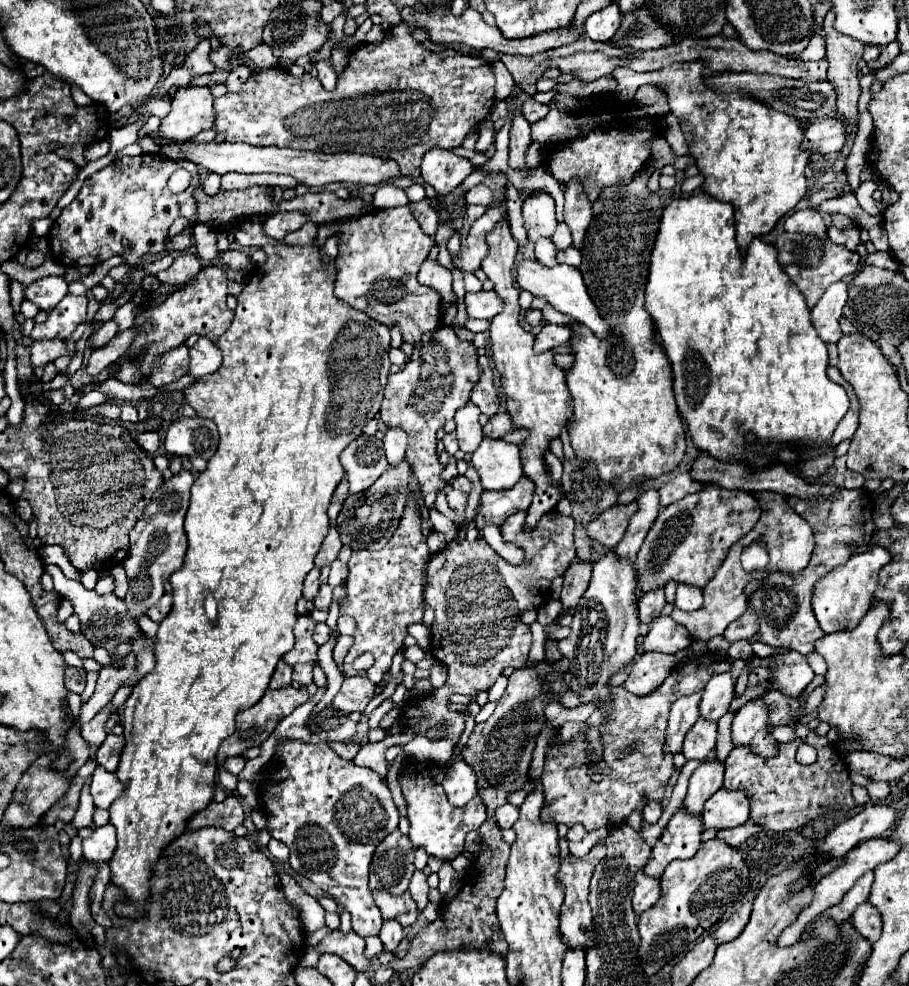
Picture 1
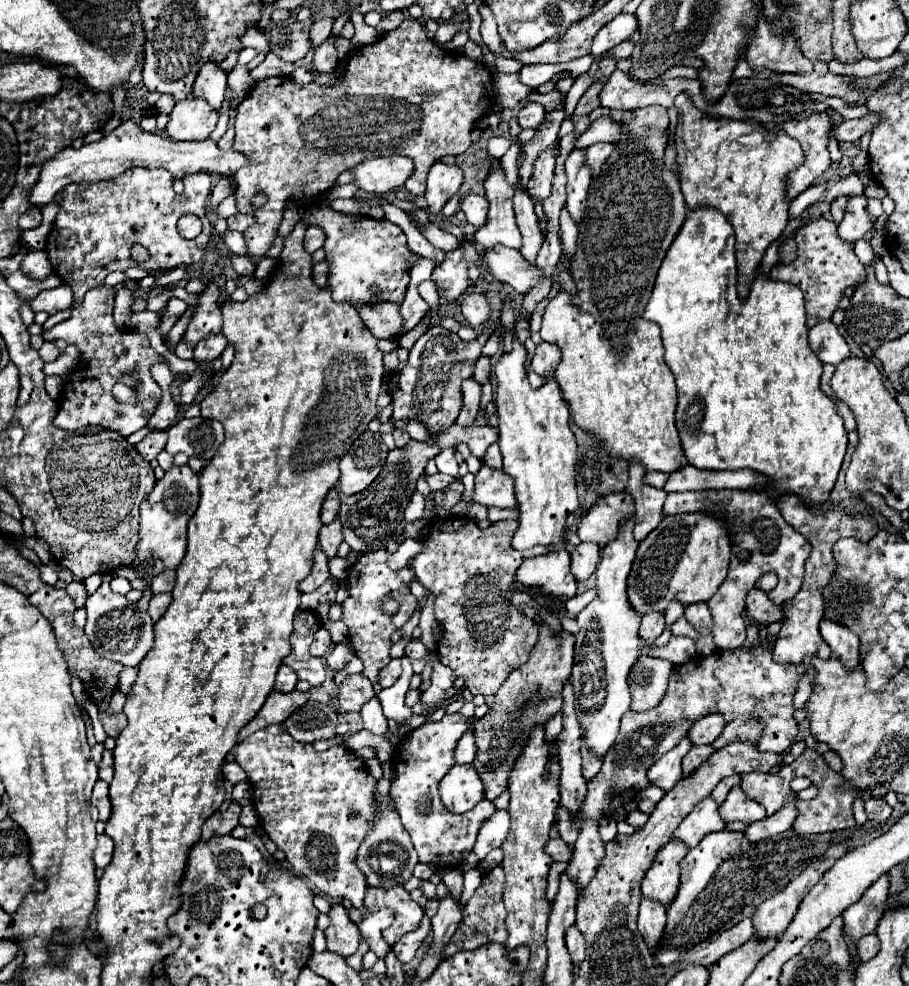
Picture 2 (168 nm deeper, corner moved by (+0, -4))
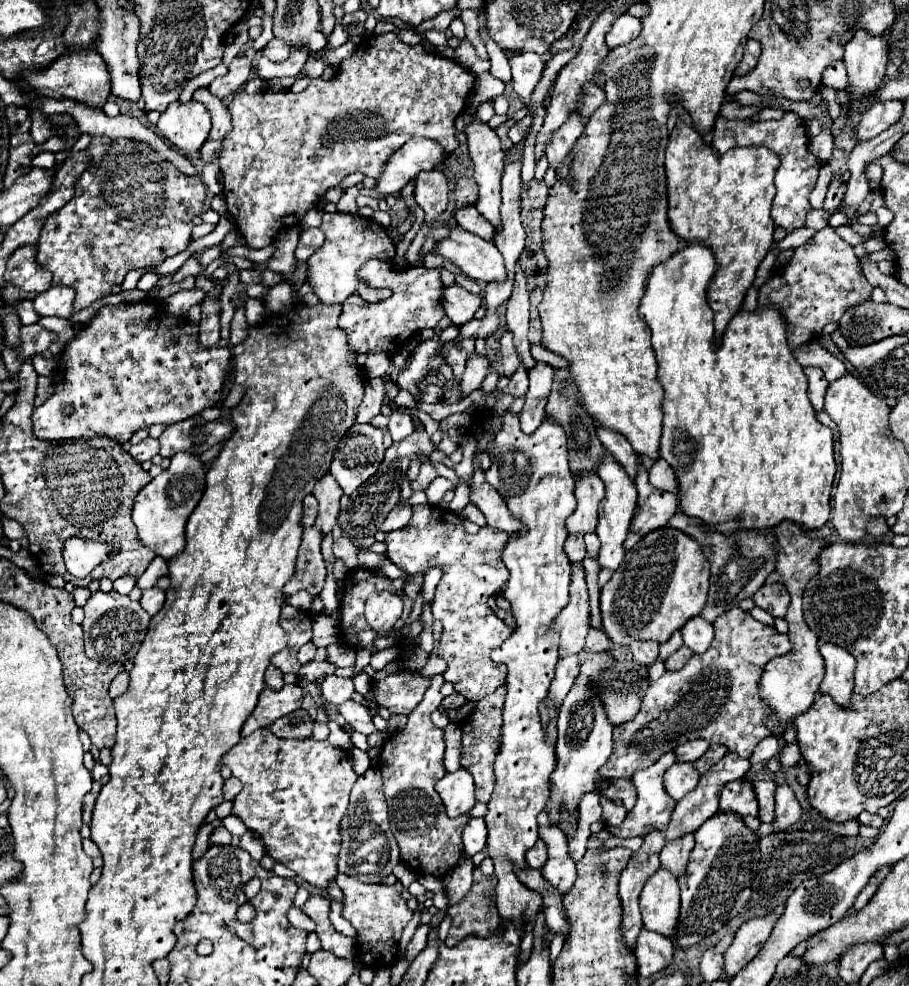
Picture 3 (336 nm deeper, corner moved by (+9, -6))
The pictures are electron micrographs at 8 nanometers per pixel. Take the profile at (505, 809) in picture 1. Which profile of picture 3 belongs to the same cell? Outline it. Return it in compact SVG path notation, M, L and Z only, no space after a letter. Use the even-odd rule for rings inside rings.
M470 818L466 828L464 828L464 834L462 834L462 840L464 840L464 850L468 856L474 856L476 852L484 850L486 848L486 822L482 818Z

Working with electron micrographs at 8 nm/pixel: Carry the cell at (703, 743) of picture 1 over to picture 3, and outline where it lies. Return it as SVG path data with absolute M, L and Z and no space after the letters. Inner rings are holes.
M674 764L670 770L664 774L664 790L670 794L674 802L680 802L696 784L698 784L698 774L692 764Z

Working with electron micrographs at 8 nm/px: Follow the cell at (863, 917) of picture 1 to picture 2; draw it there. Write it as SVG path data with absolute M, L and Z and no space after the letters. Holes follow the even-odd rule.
M867 934L857 944L857 952L859 952L859 956L861 956L863 962L871 960L877 950L879 950L879 938L877 938L877 934Z

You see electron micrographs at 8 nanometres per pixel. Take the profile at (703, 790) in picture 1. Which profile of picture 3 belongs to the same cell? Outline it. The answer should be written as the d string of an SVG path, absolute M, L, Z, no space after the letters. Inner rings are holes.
M688 834L680 840L670 842L662 852L660 852L660 864L674 874L674 878L680 878L686 872L688 866L688 858L694 846L694 836Z

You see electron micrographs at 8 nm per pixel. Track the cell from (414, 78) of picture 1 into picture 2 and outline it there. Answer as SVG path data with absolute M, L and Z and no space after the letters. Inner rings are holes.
M403 20L403 24L391 32L381 34L381 38L375 44L369 46L359 46L355 48L355 52L351 54L349 62L347 62L347 72L341 80L341 84L337 86L319 86L315 82L309 82L305 86L297 86L289 76L273 76L273 78L265 78L255 82L255 86L249 90L249 94L245 96L245 100L237 106L237 116L235 116L235 142L233 142L233 150L243 152L245 156L253 158L253 164L241 168L233 178L233 186L235 186L235 198L237 198L237 210L243 214L253 214L255 216L255 224L245 232L245 240L247 240L247 248L249 254L253 256L265 256L265 252L271 248L273 238L277 236L277 228L283 216L283 208L287 204L287 200L311 200L315 196L319 196L321 192L325 192L327 188L333 186L335 178L345 170L351 168L353 164L359 164L361 160L369 160L369 158L377 158L377 156L391 156L391 154L399 154L399 156L407 156L413 160L415 170L413 174L407 178L407 192L413 196L421 196L425 194L425 176L429 166L447 154L463 154L469 146L471 146L471 130L475 126L475 122L479 118L483 118L487 114L487 110L493 106L495 98L493 98L493 82L491 82L491 72L487 68L483 68L483 64L469 60L463 54L455 54L455 52L447 52L443 48L437 48L425 34L425 26L419 20ZM257 192L265 192L267 194L267 202L265 206L253 210L251 208L251 196Z

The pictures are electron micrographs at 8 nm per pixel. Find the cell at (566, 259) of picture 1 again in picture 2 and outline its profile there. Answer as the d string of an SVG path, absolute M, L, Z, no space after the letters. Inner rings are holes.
M563 206L563 210L561 210L561 228L559 228L559 244L561 244L561 258L559 258L559 262L561 264L565 264L565 266L569 266L571 264L571 260L573 260L573 256L575 256L575 250L577 250L577 224L571 220L571 216L569 216L569 212L565 210L565 206Z

